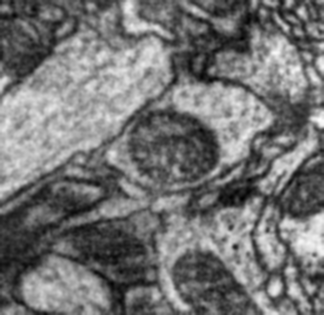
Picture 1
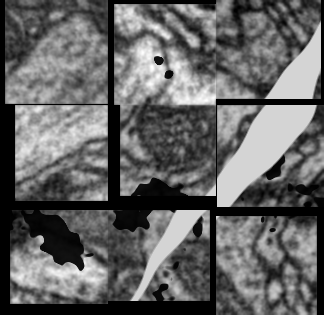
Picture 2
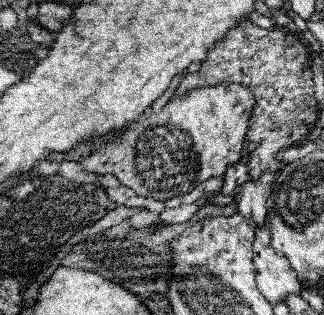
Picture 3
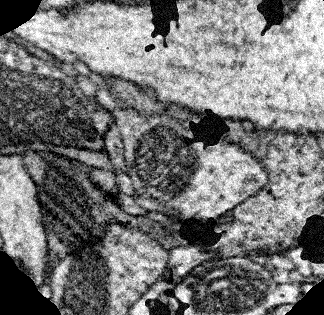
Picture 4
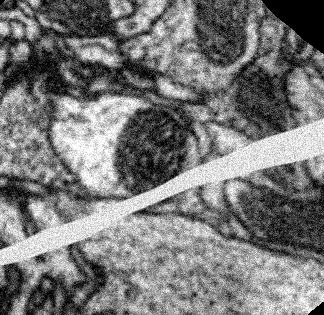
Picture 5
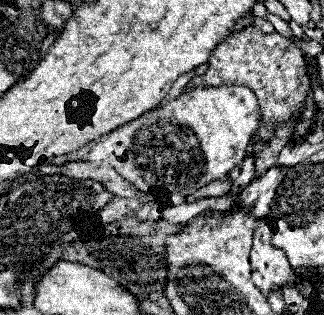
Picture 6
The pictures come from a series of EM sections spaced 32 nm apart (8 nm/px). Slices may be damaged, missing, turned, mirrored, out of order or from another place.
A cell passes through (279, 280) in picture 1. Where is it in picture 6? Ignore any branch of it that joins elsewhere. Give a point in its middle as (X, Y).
(276, 300)

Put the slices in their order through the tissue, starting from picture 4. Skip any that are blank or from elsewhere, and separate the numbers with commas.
4, 3, 6, 5, 1, 2

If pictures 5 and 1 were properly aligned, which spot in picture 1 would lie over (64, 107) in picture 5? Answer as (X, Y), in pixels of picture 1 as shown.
(262, 118)

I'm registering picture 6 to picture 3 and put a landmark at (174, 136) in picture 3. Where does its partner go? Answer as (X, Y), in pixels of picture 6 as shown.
(177, 136)

